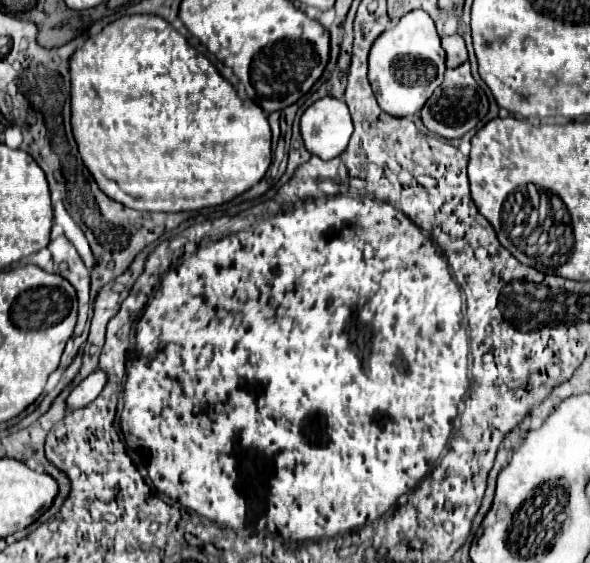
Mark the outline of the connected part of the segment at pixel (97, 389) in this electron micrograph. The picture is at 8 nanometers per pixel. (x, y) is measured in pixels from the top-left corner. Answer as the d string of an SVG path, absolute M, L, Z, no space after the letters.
M94 370L84 382L80 382L70 396L66 398L66 408L68 410L76 410L76 408L84 408L86 404L90 404L94 398L98 398L98 394L102 392L106 384L106 374L102 370Z

